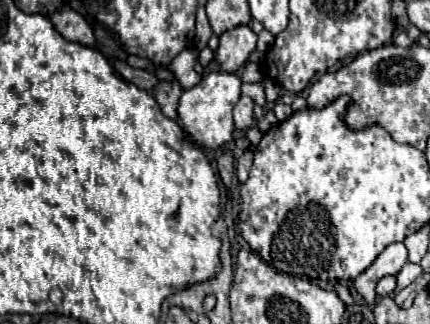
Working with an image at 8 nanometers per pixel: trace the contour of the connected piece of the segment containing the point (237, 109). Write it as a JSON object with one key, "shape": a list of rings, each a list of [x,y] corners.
{"shape":[[[242,95],[240,101],[234,105],[234,127],[236,129],[248,129],[254,125],[252,109],[254,109],[254,101],[250,97]]]}

